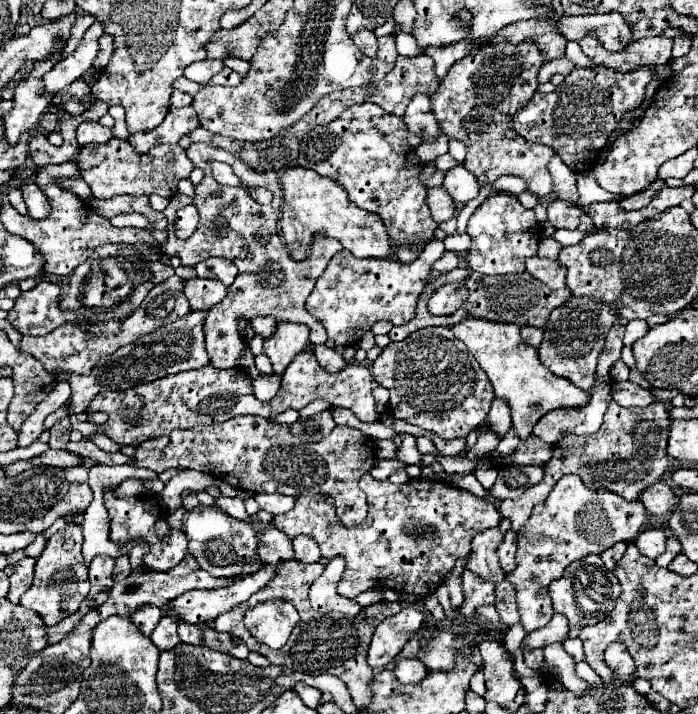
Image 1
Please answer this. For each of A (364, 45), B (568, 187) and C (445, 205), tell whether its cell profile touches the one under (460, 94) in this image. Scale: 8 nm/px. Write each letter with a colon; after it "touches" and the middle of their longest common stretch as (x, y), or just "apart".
A: apart
B: touches (549, 172)
C: apart

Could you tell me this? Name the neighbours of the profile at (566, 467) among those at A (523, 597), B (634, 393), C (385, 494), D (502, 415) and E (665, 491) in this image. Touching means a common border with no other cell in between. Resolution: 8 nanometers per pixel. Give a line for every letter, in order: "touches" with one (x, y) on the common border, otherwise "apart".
A: touches (584, 485)
B: touches (634, 406)
C: touches (498, 510)
D: apart
E: touches (647, 487)

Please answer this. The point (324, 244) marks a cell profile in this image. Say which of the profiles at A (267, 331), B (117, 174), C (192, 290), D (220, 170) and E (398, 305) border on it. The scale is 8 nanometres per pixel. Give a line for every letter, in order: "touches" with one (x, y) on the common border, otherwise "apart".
A: touches (265, 316)
B: touches (189, 158)
C: touches (221, 301)
D: touches (231, 168)
E: touches (313, 289)

